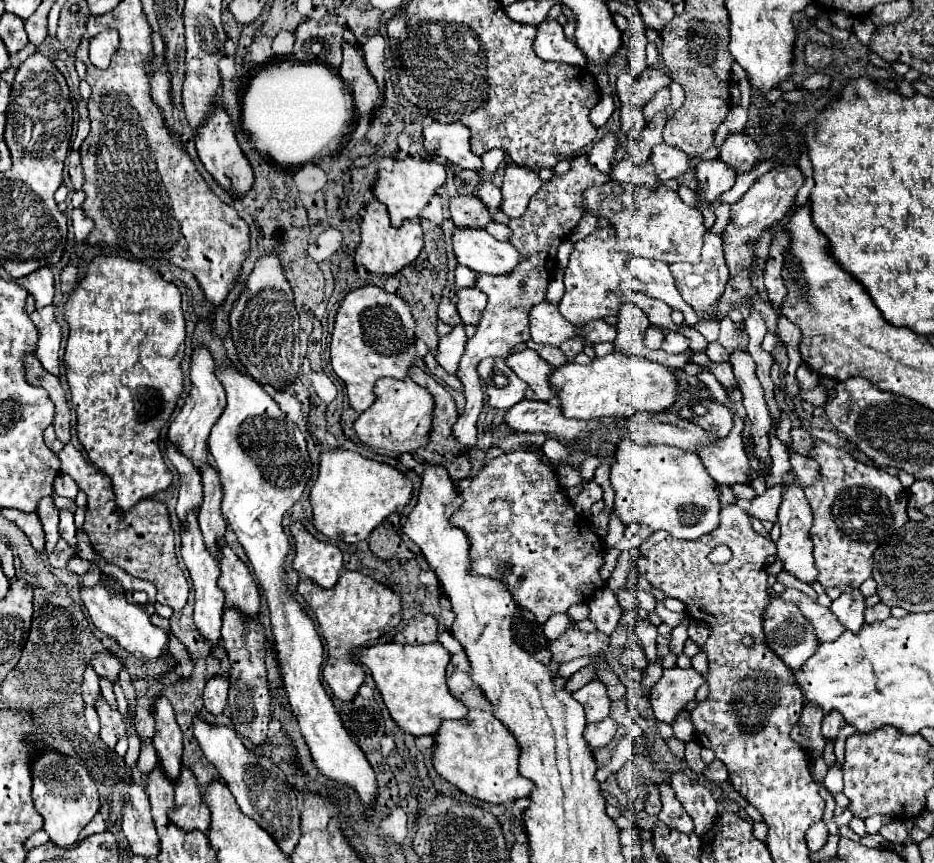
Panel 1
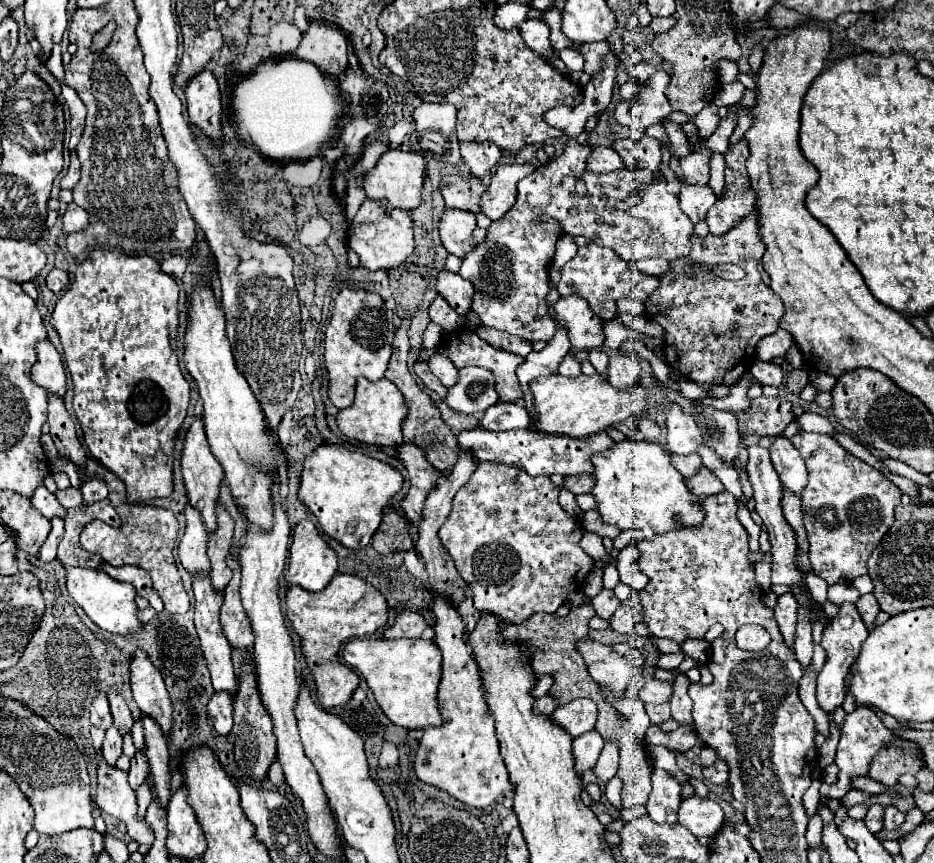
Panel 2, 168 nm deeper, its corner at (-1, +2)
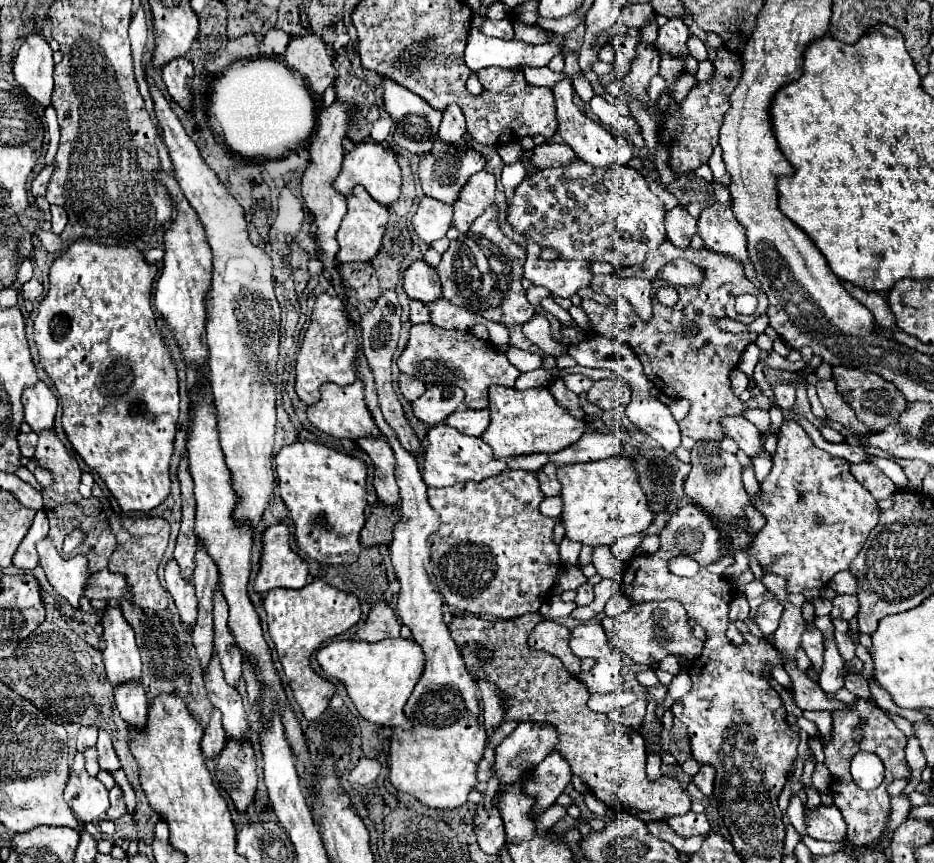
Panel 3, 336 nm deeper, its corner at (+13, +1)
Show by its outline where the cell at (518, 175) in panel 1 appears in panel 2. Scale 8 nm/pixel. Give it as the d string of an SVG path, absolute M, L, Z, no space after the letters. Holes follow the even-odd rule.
M527 163L499 165L491 177L491 183L489 183L485 195L479 201L481 213L485 217L489 217L491 221L497 221L499 217L503 217L517 199L517 183L523 177L531 175L533 171L535 171L535 167L531 167Z

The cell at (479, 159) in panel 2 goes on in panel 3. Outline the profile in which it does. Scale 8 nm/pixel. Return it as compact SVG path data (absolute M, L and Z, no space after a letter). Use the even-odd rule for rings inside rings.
M457 104L449 106L449 108L443 112L443 120L441 120L441 126L439 126L439 138L441 138L445 144L455 146L461 154L465 154L465 150L469 148L469 146L467 146L465 116L463 116L463 112L461 112L461 108L459 108Z

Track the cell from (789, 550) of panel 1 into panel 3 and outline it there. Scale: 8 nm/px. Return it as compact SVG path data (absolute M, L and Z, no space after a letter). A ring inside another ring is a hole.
M727 416L725 420L721 420L721 424L725 424L725 434L731 436L733 440L737 440L739 448L755 458L757 454L761 454L763 448L763 438L761 432L743 416Z

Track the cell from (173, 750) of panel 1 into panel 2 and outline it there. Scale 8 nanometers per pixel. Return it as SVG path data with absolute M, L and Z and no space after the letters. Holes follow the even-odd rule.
M137 649L133 653L129 663L129 673L131 673L131 691L135 703L145 715L153 717L167 733L173 725L171 699L165 689L163 677L155 669L155 665L147 659L145 651Z

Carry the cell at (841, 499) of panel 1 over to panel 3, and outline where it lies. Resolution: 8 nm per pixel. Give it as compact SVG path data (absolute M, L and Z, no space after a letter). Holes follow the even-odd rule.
M783 422L783 424L781 424L779 434L777 434L777 450L775 450L775 454L773 454L771 460L773 460L773 470L771 470L771 474L765 478L765 482L761 484L763 496L761 496L759 500L753 500L755 508L767 518L767 524L763 526L761 532L757 532L757 536L755 536L755 550L751 550L751 554L759 560L759 564L761 564L763 568L785 576L785 578L789 580L789 592L799 594L799 592L803 592L803 590L807 590L807 588L817 588L817 590L821 590L821 588L825 588L825 586L829 584L829 580L831 580L837 572L849 570L853 558L855 558L855 556L859 554L859 550L863 548L869 532L877 526L877 522L879 522L879 506L877 506L877 500L873 498L873 494L871 494L867 488L863 488L863 486L855 480L855 476L849 472L849 466L851 466L851 464L849 464L847 460L837 458L837 456L831 456L829 452L817 448L817 446L813 444L813 440L807 436L807 432L805 432L797 422Z

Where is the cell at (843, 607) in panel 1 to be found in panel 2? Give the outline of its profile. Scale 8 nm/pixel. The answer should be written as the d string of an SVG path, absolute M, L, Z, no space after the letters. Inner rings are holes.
M843 603L839 607L839 615L835 619L831 619L829 629L823 631L821 647L827 653L827 661L825 661L819 677L817 677L817 701L819 701L823 711L833 713L835 707L839 707L843 703L843 699L845 699L845 681L843 679L845 679L849 667L853 665L853 661L857 659L857 655L861 651L861 645L867 639L867 635L869 635L869 629L861 621L853 603Z

